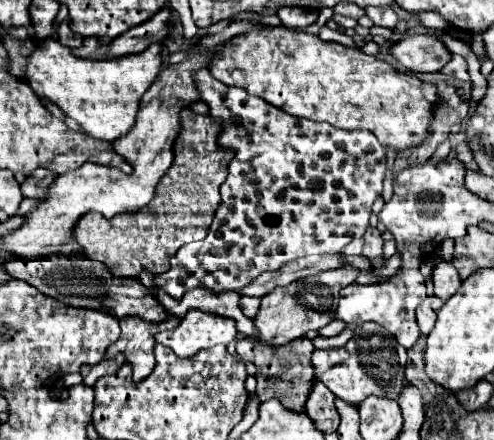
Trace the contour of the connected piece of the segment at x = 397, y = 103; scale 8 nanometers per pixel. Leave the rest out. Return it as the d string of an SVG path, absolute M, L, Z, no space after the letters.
M285 27L251 29L249 33L235 37L231 43L223 45L219 57L211 61L211 75L225 85L241 87L251 95L263 97L267 103L311 121L327 121L339 129L367 129L371 131L383 147L395 151L411 149L421 145L431 135L431 121L439 95L433 83L423 83L413 75L399 73L391 63L377 59L375 55L365 55L361 49L343 47L339 43L325 43L317 35L293 33Z

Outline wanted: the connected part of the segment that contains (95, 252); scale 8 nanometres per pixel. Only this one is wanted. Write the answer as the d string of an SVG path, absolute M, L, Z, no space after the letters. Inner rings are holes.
M183 109L181 129L175 149L187 149L187 165L171 165L157 185L155 199L145 209L139 213L123 213L113 219L91 211L83 215L75 227L75 239L85 255L105 263L119 277L135 279L141 271L167 271L169 259L175 257L185 243L203 239L211 227L215 209L219 207L219 185L223 185L227 177L227 165L231 157L235 157L235 151L219 145L221 121L213 121L213 117ZM195 145L199 145L199 149Z

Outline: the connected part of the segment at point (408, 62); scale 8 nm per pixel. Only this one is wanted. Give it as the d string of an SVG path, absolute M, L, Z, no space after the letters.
M409 35L397 45L391 45L391 53L409 73L437 73L453 57L451 51L445 47L445 43L441 43L441 39L435 35Z

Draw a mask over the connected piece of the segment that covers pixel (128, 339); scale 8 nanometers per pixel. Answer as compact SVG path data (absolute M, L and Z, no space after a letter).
M169 315L163 323L149 323L139 317L125 317L121 323L121 337L107 349L105 359L113 359L117 353L125 355L125 361L133 367L133 381L143 381L155 367L155 333L169 331L179 325L179 319Z

